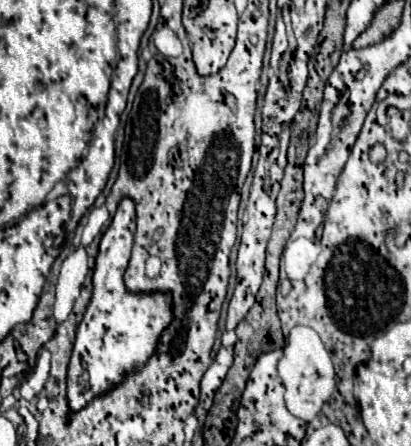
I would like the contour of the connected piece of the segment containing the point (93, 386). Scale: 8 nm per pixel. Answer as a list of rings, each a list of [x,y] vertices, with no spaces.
[[[124,197],[118,203],[118,209],[112,217],[110,227],[102,235],[100,253],[96,257],[96,267],[94,267],[94,277],[92,277],[92,283],[94,283],[92,299],[90,299],[90,305],[84,313],[82,323],[76,329],[76,343],[74,343],[74,351],[72,351],[72,359],[70,359],[70,367],[68,367],[68,405],[72,411],[82,409],[94,397],[108,393],[128,373],[142,369],[146,365],[146,361],[154,355],[162,331],[174,319],[174,299],[172,299],[170,291],[132,293],[126,289],[126,285],[122,281],[122,273],[128,267],[128,259],[130,259],[130,247],[134,243],[134,231],[136,231],[134,201],[130,197]]]

